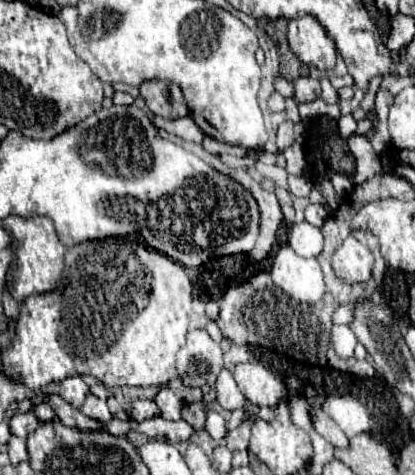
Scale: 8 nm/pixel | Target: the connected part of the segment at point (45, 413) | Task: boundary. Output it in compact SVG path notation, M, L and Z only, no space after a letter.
M38 404L38 406L32 408L32 412L34 412L42 422L52 422L52 420L56 420L56 414L54 414L54 410L52 410L48 404Z

